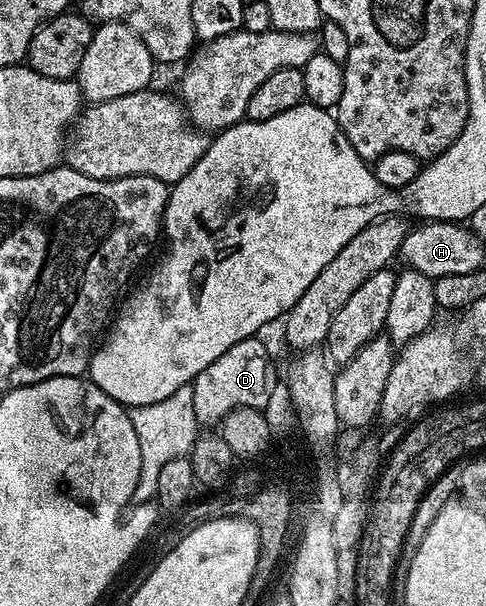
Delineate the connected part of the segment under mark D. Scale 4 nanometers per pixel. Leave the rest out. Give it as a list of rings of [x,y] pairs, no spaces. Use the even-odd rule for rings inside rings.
[[[261,338],[245,339],[228,353],[220,353],[204,373],[195,377],[192,384],[192,405],[196,409],[196,417],[203,428],[210,429],[221,424],[222,418],[237,407],[256,407],[266,409],[270,398],[274,395],[274,386],[278,383],[278,375],[274,372],[274,363],[270,360],[270,351],[261,343]]]

